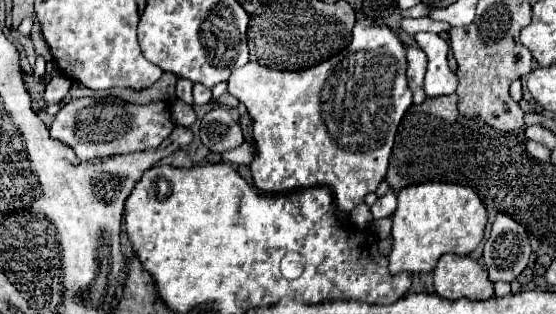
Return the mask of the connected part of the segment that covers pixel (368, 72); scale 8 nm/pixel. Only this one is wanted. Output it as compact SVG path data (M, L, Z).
M356 24L348 48L310 70L296 70L290 74L248 62L234 70L228 80L228 92L248 108L254 122L256 156L250 164L254 186L264 194L286 194L312 186L328 186L332 188L336 210L342 214L350 214L360 206L366 194L376 192L384 180L396 128L412 104L406 82L404 44L392 28L378 24Z

